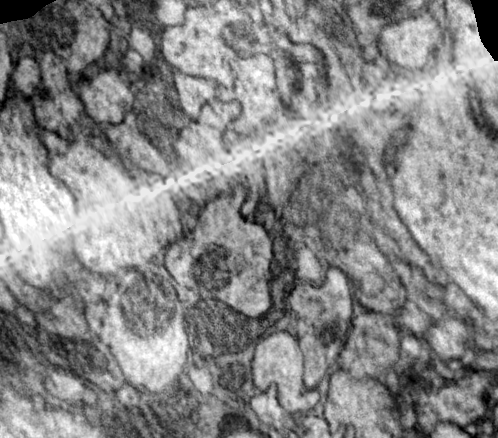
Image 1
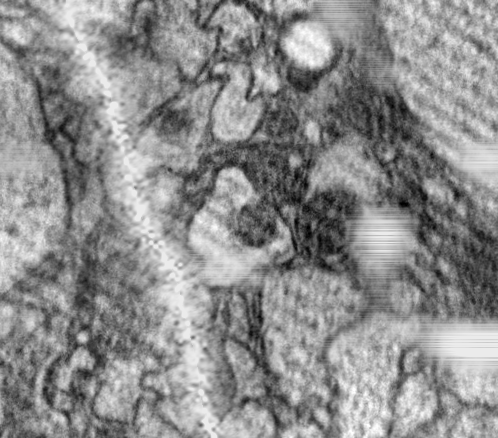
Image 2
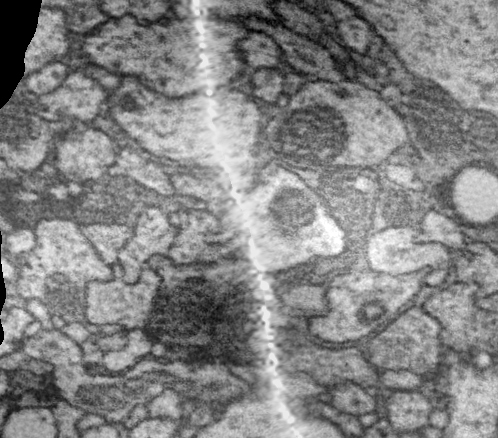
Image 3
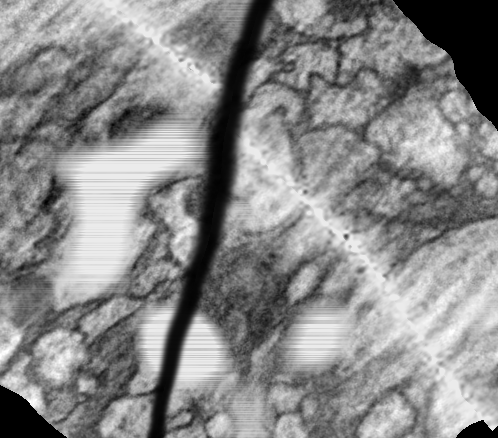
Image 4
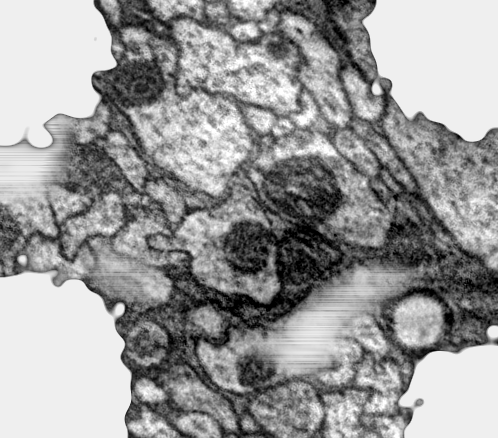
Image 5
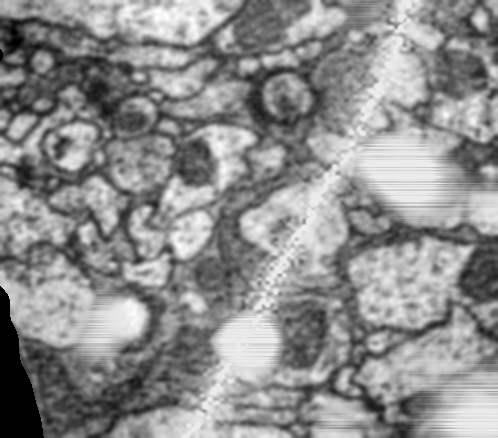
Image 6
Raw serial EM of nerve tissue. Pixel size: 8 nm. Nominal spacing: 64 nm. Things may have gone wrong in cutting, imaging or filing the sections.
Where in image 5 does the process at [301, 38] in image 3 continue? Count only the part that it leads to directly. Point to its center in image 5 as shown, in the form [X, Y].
[357, 150]

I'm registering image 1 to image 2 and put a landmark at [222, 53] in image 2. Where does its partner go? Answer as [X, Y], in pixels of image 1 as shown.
[317, 413]

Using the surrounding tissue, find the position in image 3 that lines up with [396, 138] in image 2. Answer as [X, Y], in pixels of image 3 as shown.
[405, 88]

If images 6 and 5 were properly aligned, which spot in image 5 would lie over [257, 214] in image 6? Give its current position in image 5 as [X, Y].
[255, 292]

